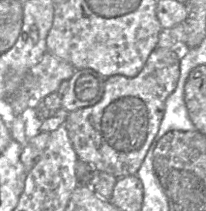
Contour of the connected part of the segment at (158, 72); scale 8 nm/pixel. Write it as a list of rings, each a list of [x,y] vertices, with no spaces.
[[[184,46],[156,47],[136,76],[107,77],[103,97],[97,104],[69,112],[64,125],[79,160],[89,163],[96,171],[111,174],[117,179],[137,174],[159,130],[166,99],[177,86],[180,76],[180,60],[184,50]]]

